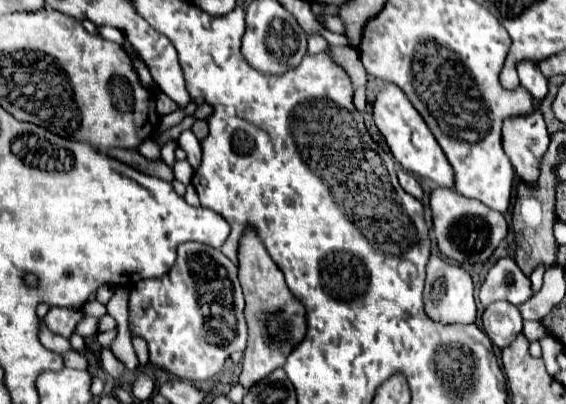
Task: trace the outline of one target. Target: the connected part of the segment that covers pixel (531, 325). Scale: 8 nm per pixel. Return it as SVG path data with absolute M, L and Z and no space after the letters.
M525 321L523 323L523 335L529 339L529 341L537 341L541 337L547 335L545 327L539 323L539 321Z

